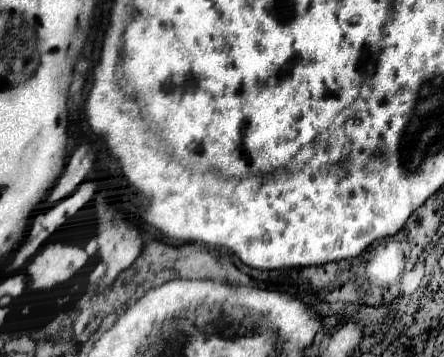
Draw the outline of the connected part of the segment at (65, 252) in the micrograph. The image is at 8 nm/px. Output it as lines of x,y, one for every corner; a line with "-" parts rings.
49,243
41,249
39,255
27,267
29,287
55,287
71,279
85,263
87,253
75,243

